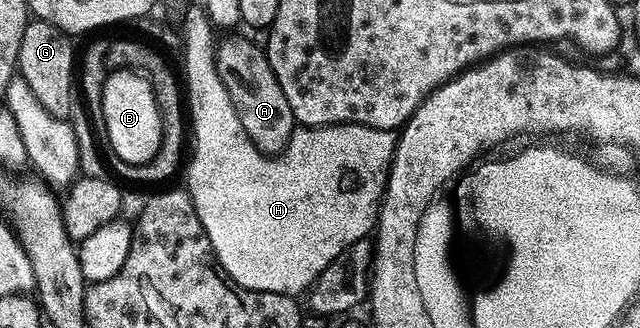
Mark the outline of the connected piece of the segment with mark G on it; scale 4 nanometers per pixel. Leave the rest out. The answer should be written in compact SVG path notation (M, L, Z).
M33 20L26 25L17 57L20 77L25 78L27 84L31 84L31 92L35 92L37 102L58 116L70 113L69 105L75 96L73 42L74 39L64 30L60 30L55 23Z

